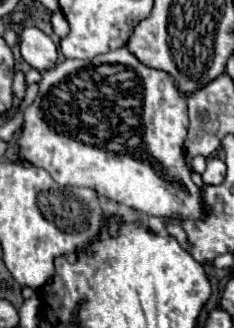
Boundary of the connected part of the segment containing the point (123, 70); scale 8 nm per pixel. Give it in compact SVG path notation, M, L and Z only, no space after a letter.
M126 46L120 50L112 50L108 54L100 54L92 60L64 60L56 64L56 68L50 68L42 74L42 80L38 82L38 96L36 100L26 108L24 112L24 124L18 134L18 160L30 162L32 166L40 166L50 176L62 184L62 186L86 186L96 190L100 196L106 196L118 204L126 204L142 214L150 216L178 216L182 220L186 218L202 218L204 216L204 204L200 202L200 188L192 182L190 170L186 170L184 164L184 152L182 152L182 142L186 138L186 128L188 128L188 112L186 112L186 98L176 90L172 78L160 70L152 70L144 64L138 62L134 54L128 52Z

